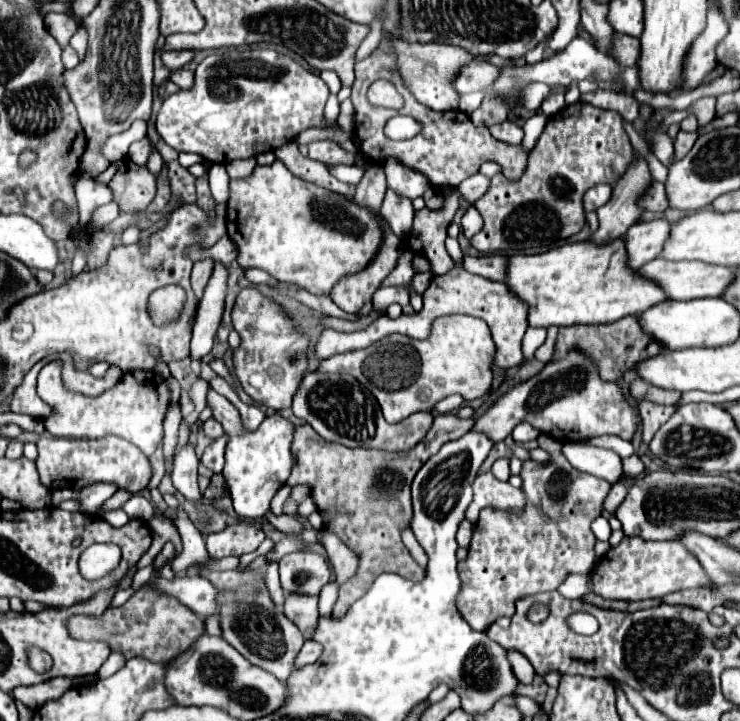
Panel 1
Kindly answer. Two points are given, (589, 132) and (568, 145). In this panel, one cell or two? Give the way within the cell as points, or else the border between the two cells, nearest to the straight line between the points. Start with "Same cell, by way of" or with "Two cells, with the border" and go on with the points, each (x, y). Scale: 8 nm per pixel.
Same cell, by way of (578, 138)

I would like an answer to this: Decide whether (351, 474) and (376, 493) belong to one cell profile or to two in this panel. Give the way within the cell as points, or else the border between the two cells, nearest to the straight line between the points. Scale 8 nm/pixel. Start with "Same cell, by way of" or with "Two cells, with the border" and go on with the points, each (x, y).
Same cell, by way of (362, 487)

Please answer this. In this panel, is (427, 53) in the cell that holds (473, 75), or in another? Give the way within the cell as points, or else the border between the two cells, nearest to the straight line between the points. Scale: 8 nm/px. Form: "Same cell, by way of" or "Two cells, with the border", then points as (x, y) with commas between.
Two cells, with the border (459, 94), (458, 91), (455, 91), (453, 85), (458, 74), (462, 72), (462, 68), (467, 67), (471, 63), (481, 63), (481, 61), (488, 60)

